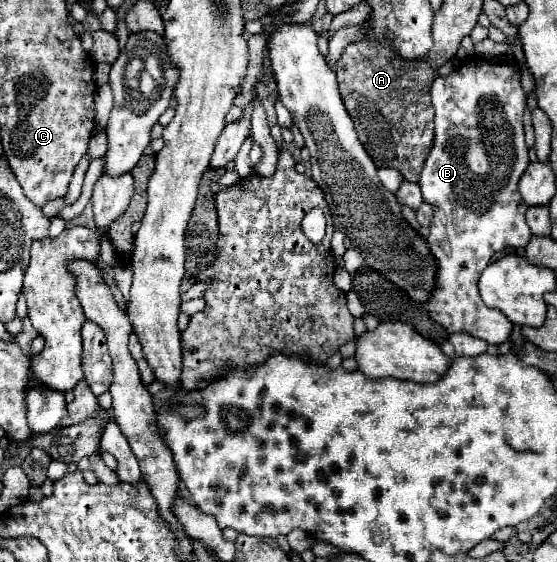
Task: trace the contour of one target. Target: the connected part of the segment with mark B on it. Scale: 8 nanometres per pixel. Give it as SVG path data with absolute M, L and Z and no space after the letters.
M464 62L458 70L454 70L452 74L448 76L436 76L434 78L434 84L432 84L432 106L436 110L436 116L434 116L434 124L436 124L436 132L434 132L434 146L424 162L424 168L422 168L422 174L420 174L420 188L422 188L422 198L424 202L428 202L434 210L432 214L432 222L430 222L430 228L428 228L428 236L426 236L426 242L430 246L430 252L434 252L434 258L438 262L438 286L434 286L434 294L430 294L430 302L428 302L428 314L434 322L442 324L444 330L448 334L454 334L454 332L466 332L474 338L480 338L480 340L486 340L488 344L502 344L510 332L512 332L512 322L498 310L494 308L488 308L480 294L478 294L478 278L482 274L482 270L490 264L492 256L504 248L520 248L520 246L526 246L528 240L532 238L532 232L526 224L526 210L528 210L528 204L520 198L518 194L518 180L520 176L524 174L526 166L530 164L528 160L528 146L524 142L524 128L522 128L522 114L524 114L524 108L526 108L526 98L524 98L524 92L522 92L522 86L520 86L520 70L516 68L516 64L490 64L490 62Z

